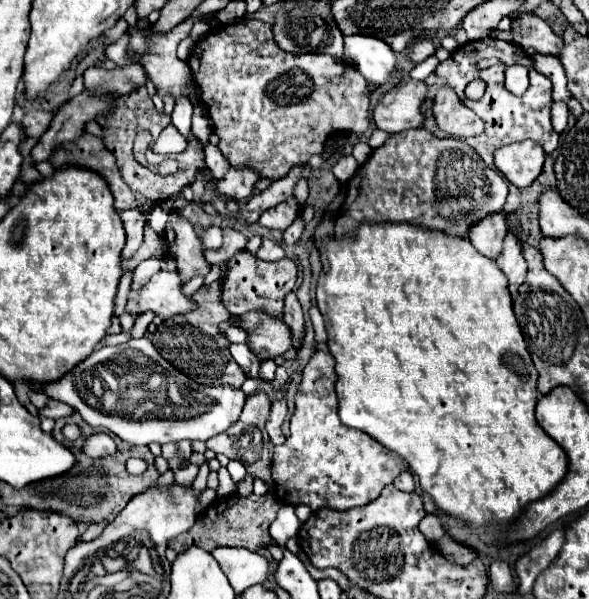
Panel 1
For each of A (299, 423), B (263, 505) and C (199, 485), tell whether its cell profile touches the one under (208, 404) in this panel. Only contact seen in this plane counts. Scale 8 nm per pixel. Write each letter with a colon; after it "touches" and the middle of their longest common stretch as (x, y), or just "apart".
A: apart
B: apart
C: apart

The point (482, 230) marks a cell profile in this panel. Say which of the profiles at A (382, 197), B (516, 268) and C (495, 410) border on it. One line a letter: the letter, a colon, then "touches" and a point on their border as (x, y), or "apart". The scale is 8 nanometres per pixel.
A: touches (481, 218)
B: touches (502, 246)
C: touches (478, 250)

